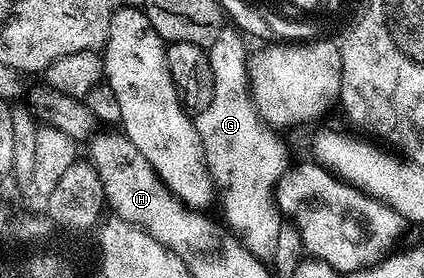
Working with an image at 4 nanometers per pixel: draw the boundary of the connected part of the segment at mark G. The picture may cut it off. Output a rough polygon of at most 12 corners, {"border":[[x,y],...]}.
{"border":[[209,45],[213,100],[195,113],[223,221],[275,254],[281,135],[249,98],[248,47]]}

